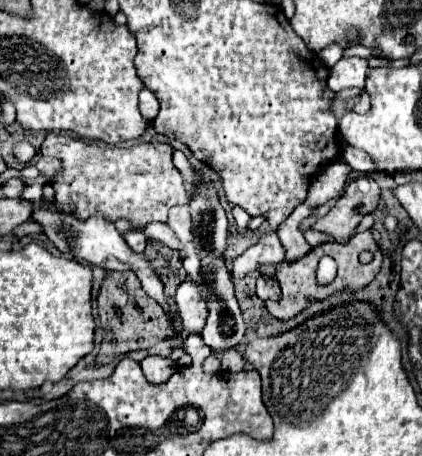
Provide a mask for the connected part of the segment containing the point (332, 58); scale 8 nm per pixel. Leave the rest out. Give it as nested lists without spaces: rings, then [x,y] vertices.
[[[332,44],[332,46],[328,46],[328,48],[324,48],[318,56],[320,56],[320,60],[328,66],[328,68],[332,68],[334,64],[336,64],[336,54],[342,54],[344,52],[344,48],[346,46],[340,46],[340,44]]]

